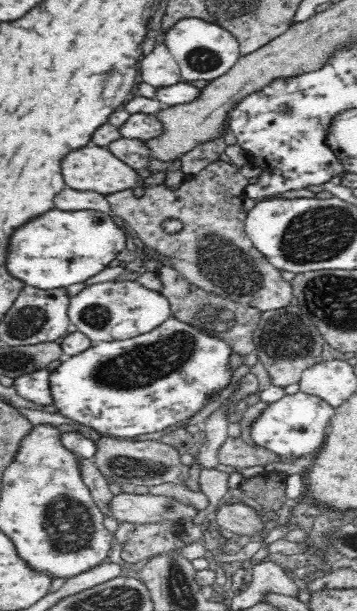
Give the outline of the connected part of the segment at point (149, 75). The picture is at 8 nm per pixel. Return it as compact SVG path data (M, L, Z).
M157 37L154 47L151 54L147 54L141 62L138 62L142 82L159 88L182 81L180 67L173 59L166 43Z

